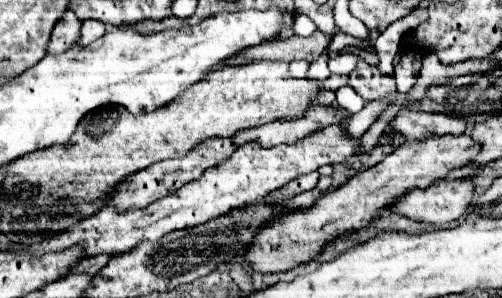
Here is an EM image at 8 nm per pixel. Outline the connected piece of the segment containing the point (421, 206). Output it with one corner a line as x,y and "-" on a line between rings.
439,180
425,190
405,194
389,210
403,214
411,220
429,222
435,226
459,220
467,206
473,202
475,184
471,180

